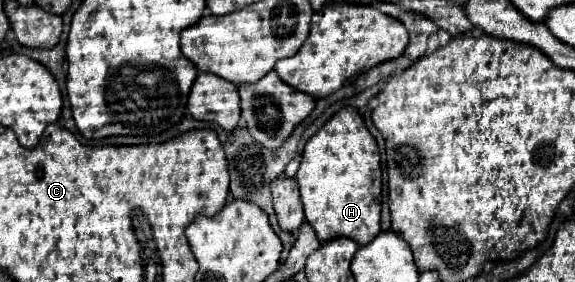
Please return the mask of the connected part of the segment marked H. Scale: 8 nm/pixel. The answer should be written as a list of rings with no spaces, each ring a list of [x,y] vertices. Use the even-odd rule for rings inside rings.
[[[343,106],[339,112],[335,112],[321,130],[307,140],[303,154],[301,154],[301,166],[295,176],[299,190],[301,190],[301,202],[305,210],[307,222],[317,232],[319,240],[331,240],[331,236],[349,236],[357,244],[367,244],[377,236],[381,230],[379,226],[379,214],[381,214],[381,158],[377,152],[377,142],[371,136],[371,132],[365,128],[361,114],[353,106]]]

